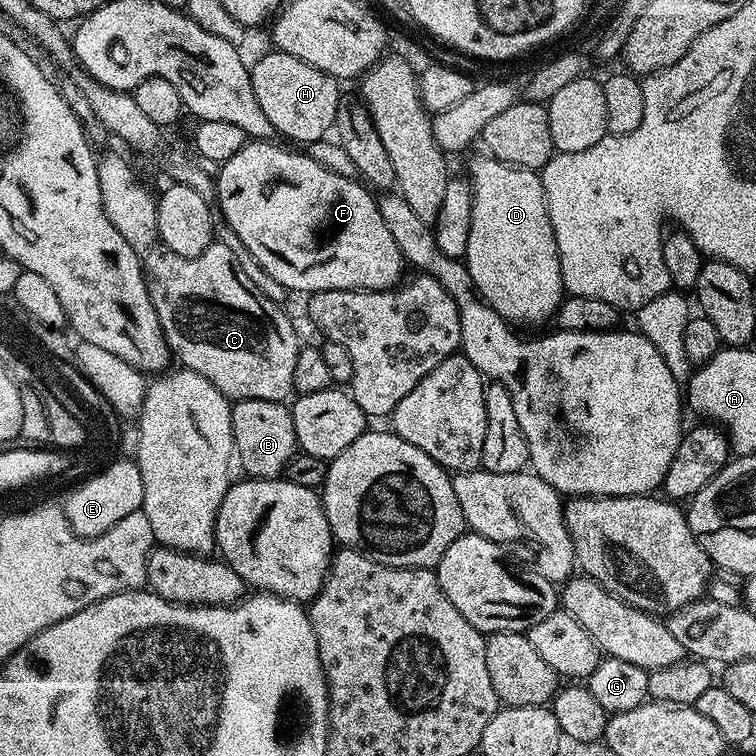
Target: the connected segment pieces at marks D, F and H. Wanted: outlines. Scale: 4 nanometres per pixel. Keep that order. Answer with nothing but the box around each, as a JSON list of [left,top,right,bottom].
[[463,154,566,326],[214,139,406,292],[251,50,342,146]]

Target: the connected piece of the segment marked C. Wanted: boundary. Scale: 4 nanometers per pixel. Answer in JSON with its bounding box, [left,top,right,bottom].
[143,243,301,402]

